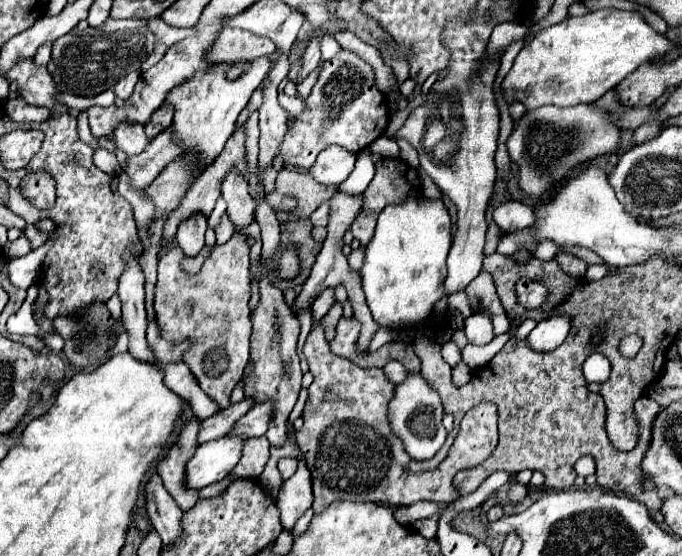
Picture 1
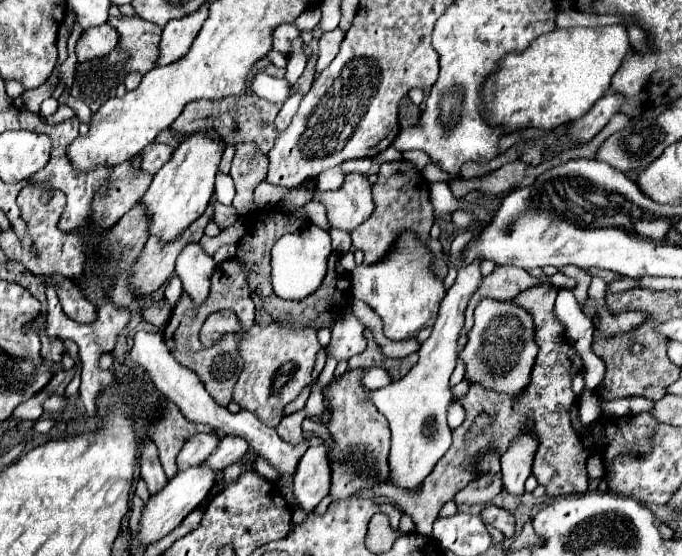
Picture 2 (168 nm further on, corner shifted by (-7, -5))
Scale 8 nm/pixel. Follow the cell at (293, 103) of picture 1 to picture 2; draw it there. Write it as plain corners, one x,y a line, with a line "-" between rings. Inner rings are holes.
261,72
251,78
249,92
269,102
283,102
289,96
289,82
285,78
273,78

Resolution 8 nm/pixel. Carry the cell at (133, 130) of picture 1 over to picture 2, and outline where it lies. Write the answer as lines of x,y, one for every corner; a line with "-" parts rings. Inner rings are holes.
151,142
145,150
143,150
143,170
151,176
157,174
157,170
161,170
161,166
165,162
169,162
169,154
173,154
173,148
165,146
165,144
155,144

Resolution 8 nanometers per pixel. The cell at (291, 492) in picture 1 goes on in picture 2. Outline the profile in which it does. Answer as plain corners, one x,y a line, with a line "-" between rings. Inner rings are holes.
325,444
311,446
303,454
297,466
297,472
293,476
293,482
295,482
293,498
295,498
295,504
305,512
313,512
315,506
329,494
331,478
329,478
327,452
329,450
325,450

